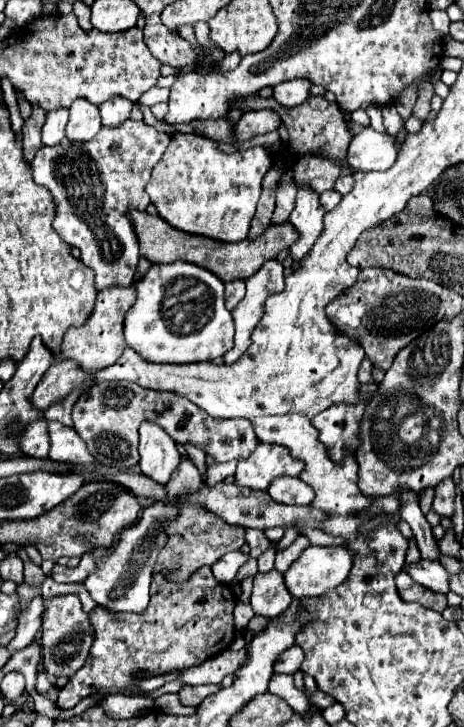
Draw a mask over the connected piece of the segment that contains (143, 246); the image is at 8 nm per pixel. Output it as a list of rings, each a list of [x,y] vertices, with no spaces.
[[[133,211],[129,213],[129,219],[133,223],[133,231],[139,241],[139,253],[141,257],[149,259],[151,263],[173,263],[173,261],[187,261],[195,263],[213,275],[217,275],[221,281],[235,281],[235,279],[249,279],[265,261],[277,257],[277,253],[285,247],[291,247],[297,239],[297,231],[291,227],[291,223],[273,225],[269,227],[257,241],[241,241],[241,243],[221,243],[199,235],[189,235],[183,231],[173,229],[169,223],[165,223],[161,217],[151,217],[149,213]]]

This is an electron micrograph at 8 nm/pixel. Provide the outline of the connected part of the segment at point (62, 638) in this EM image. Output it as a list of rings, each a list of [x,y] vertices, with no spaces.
[[[55,595],[43,601],[41,621],[41,661],[45,671],[53,677],[71,677],[83,667],[93,643],[93,627],[89,615],[81,609],[79,595]]]

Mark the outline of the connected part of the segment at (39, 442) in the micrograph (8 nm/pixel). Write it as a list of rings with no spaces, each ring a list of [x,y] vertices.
[[[35,421],[25,429],[21,435],[21,451],[29,457],[39,457],[47,459],[49,457],[49,431],[47,431],[47,421]]]

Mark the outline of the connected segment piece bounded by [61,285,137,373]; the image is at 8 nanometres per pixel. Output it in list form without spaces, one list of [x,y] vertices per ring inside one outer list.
[[[135,285],[111,287],[105,291],[99,291],[97,303],[95,303],[95,309],[93,309],[89,321],[81,327],[71,327],[65,333],[65,339],[61,345],[63,357],[75,359],[87,373],[95,373],[97,369],[103,369],[105,365],[113,365],[113,361],[117,361],[117,357],[121,357],[121,353],[125,349],[123,317],[125,317],[125,311],[133,305],[135,297],[137,297]]]

